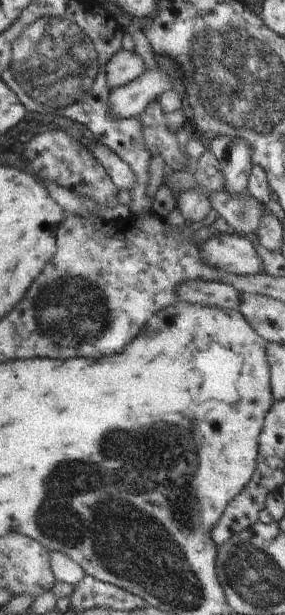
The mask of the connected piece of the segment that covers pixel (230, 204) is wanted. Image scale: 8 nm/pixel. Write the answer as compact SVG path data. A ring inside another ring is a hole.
M211 192L208 197L213 204L214 216L220 216L229 225L230 233L254 233L260 228L263 203L253 197L238 198L227 192Z

